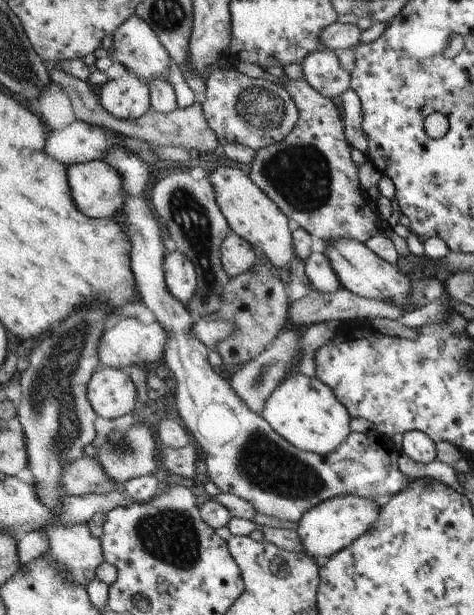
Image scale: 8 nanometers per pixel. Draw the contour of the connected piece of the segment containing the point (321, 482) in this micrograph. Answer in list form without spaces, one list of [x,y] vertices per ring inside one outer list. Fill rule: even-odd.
[[[126,146],[124,149],[115,149],[106,160],[125,176],[125,187],[129,192],[123,213],[127,217],[125,224],[127,233],[131,236],[133,242],[133,269],[139,298],[155,316],[155,320],[169,332],[169,341],[167,342],[163,362],[174,372],[176,378],[175,402],[177,413],[196,438],[197,444],[200,444],[202,458],[207,464],[210,479],[221,492],[230,493],[250,501],[250,504],[257,512],[266,514],[270,518],[299,522],[305,512],[325,500],[344,495],[360,495],[369,499],[373,499],[375,496],[376,498],[382,498],[386,494],[397,494],[396,492],[404,491],[406,487],[409,487],[410,481],[416,481],[416,479],[405,476],[400,471],[394,456],[392,456],[392,464],[390,464],[390,448],[392,448],[394,442],[392,442],[392,438],[388,438],[388,435],[375,428],[366,433],[354,431],[336,451],[329,452],[328,455],[306,452],[283,439],[273,429],[269,421],[264,420],[261,414],[255,413],[241,399],[239,394],[231,387],[230,381],[220,377],[219,370],[215,370],[209,363],[210,350],[193,335],[193,332],[196,331],[194,330],[195,322],[190,312],[184,310],[184,306],[178,302],[177,297],[171,295],[169,287],[164,284],[165,268],[162,268],[162,262],[165,262],[164,244],[162,244],[162,238],[160,238],[160,228],[154,222],[154,218],[148,216],[148,207],[144,196],[142,196],[148,174],[151,171],[150,166]]]

